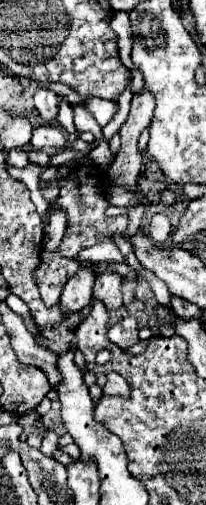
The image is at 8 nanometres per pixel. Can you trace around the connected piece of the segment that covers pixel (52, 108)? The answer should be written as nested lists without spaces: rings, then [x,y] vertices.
[[[40,86],[34,92],[34,102],[36,102],[36,112],[42,120],[46,120],[48,124],[54,124],[58,118],[58,96],[48,90],[46,86]]]

